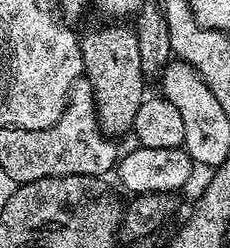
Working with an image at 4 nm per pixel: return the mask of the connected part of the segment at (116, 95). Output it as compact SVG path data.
M111 20L108 26L95 26L86 35L80 37L79 47L83 53L83 69L85 77L90 80L91 87L95 90L95 107L99 117L99 126L103 133L108 136L120 136L119 134L128 133L131 130L133 120L137 116L137 108L141 108L145 91L145 79L141 72L141 51L137 49L137 32L134 25L127 24L122 26L122 21Z

